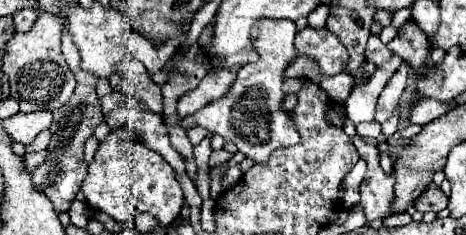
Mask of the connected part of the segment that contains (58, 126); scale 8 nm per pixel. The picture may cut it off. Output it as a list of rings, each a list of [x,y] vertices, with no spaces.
[[[66,22],[66,28],[64,28],[64,34],[62,34],[62,56],[66,58],[68,66],[72,68],[72,72],[78,80],[78,86],[76,86],[72,98],[60,110],[52,112],[54,120],[52,120],[52,126],[50,126],[52,140],[48,144],[48,156],[32,172],[32,182],[36,182],[36,186],[40,186],[40,190],[50,198],[50,202],[54,204],[56,214],[62,214],[62,212],[70,210],[70,204],[76,198],[76,194],[80,190],[80,184],[86,176],[86,168],[88,168],[88,164],[84,162],[84,142],[86,142],[88,136],[94,134],[94,128],[104,120],[98,96],[94,92],[98,78],[80,70],[80,66],[78,66],[80,64],[80,54],[76,50],[76,46],[72,44],[70,36],[68,36],[68,22]]]

